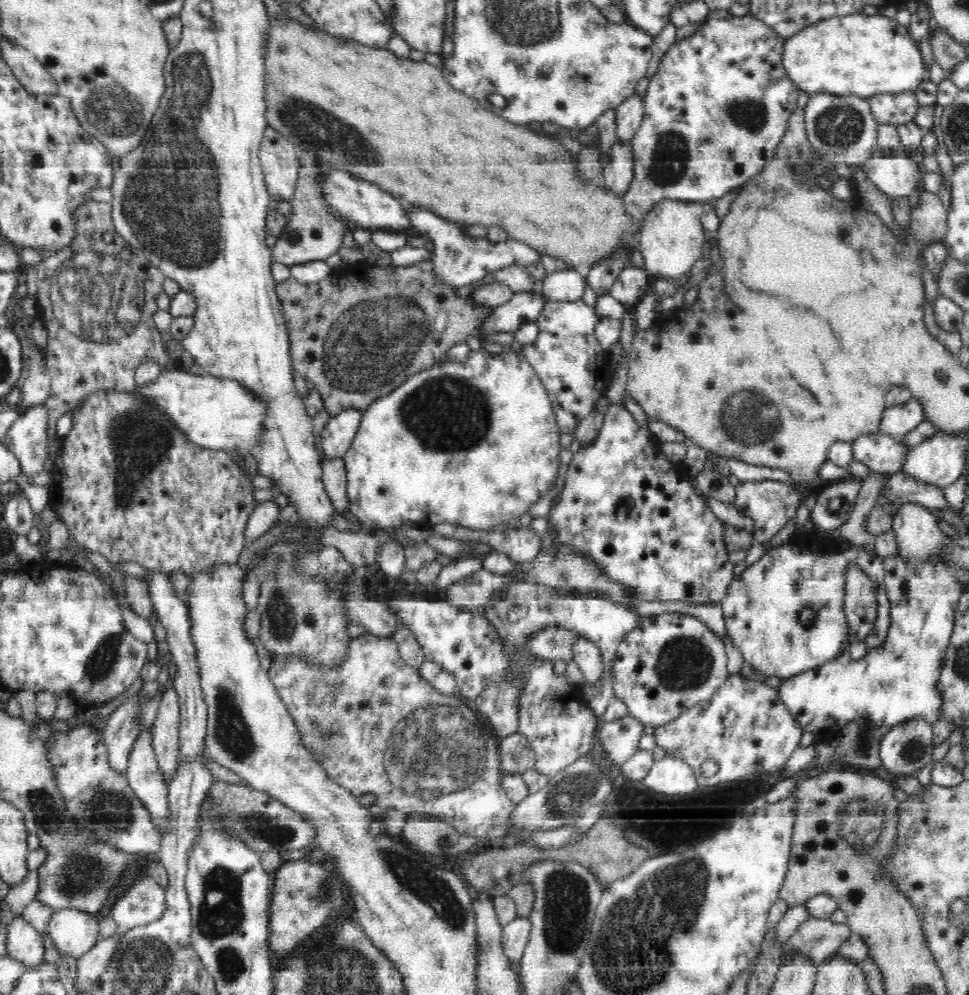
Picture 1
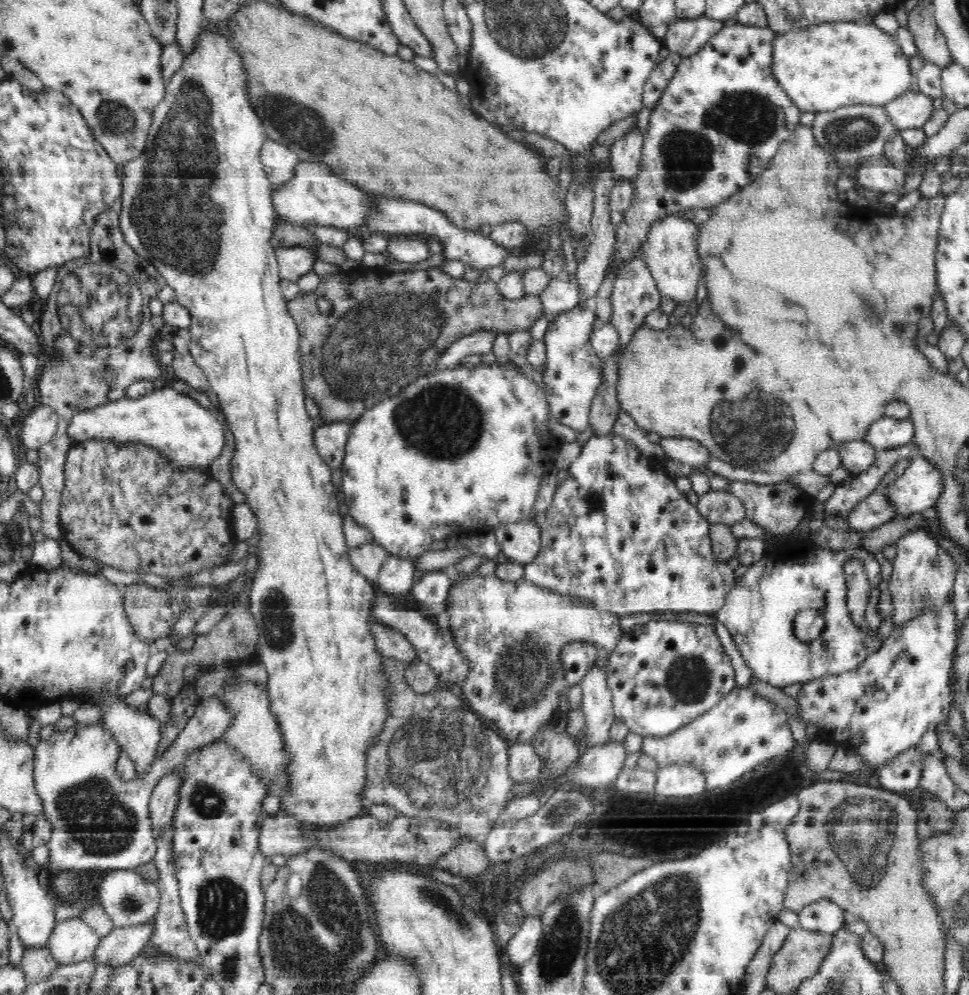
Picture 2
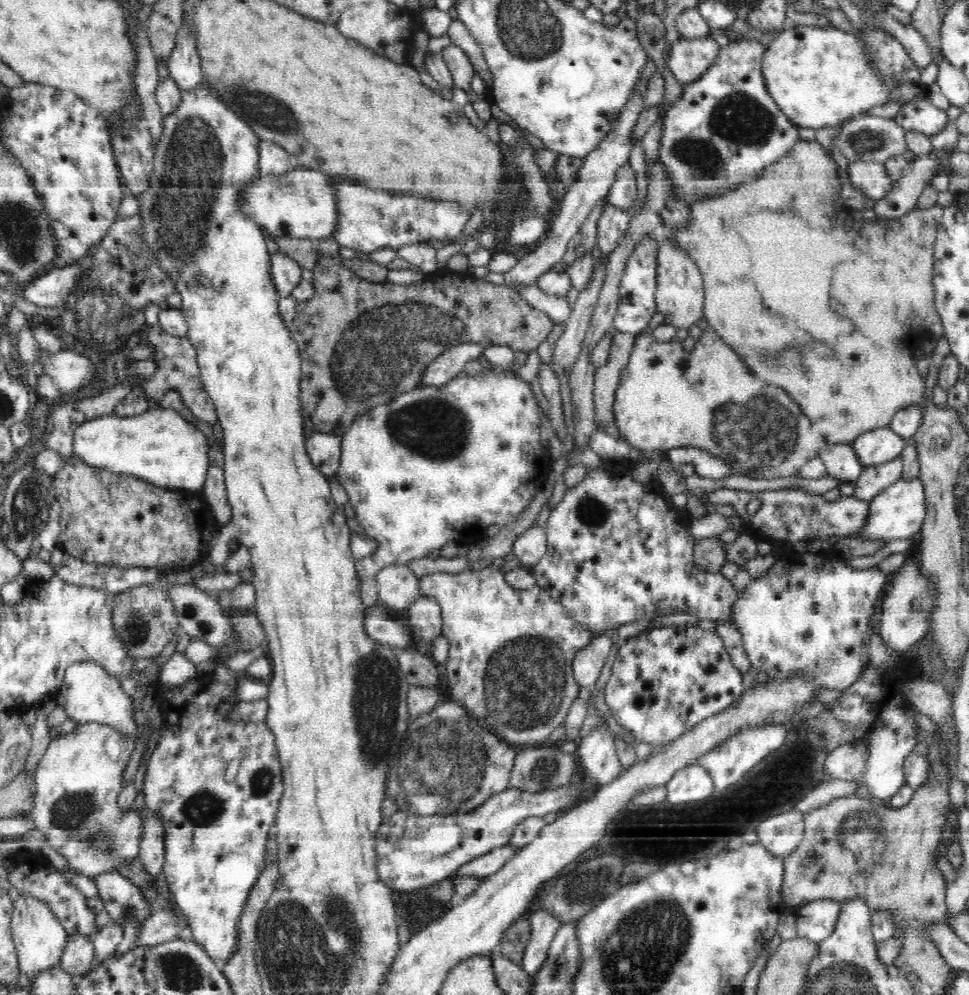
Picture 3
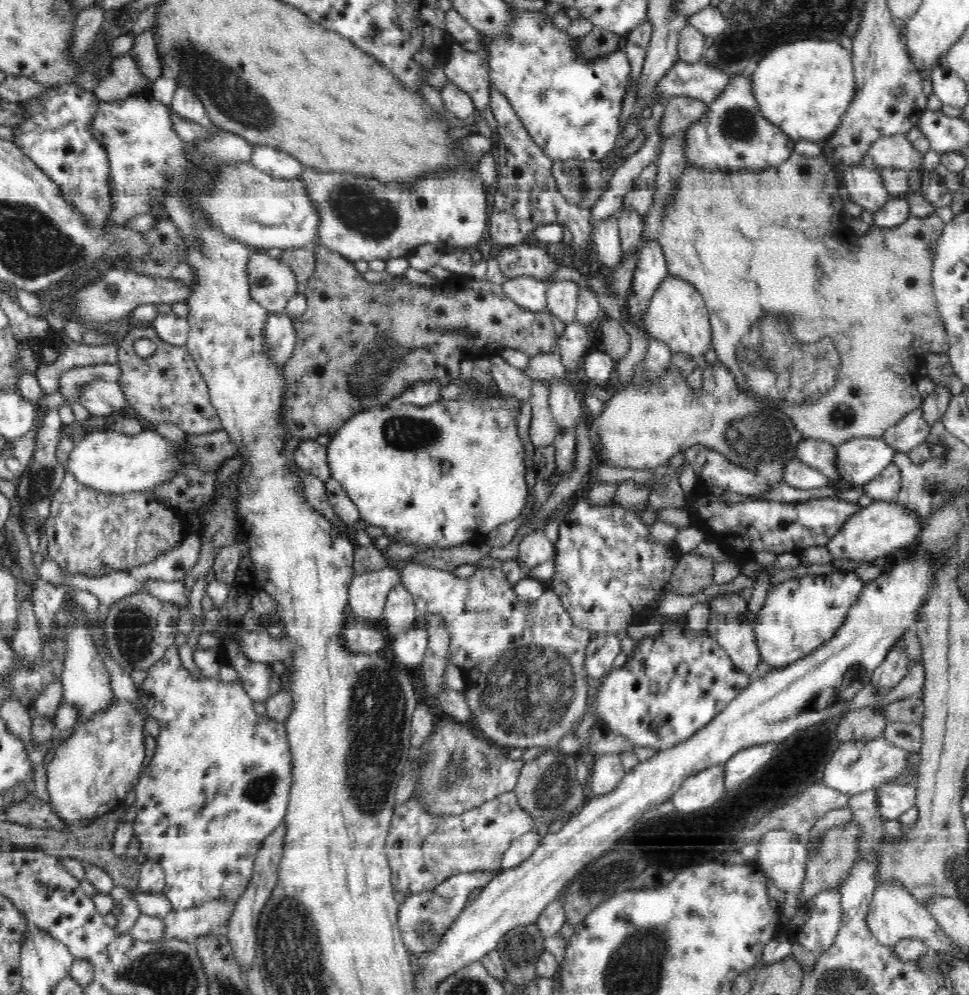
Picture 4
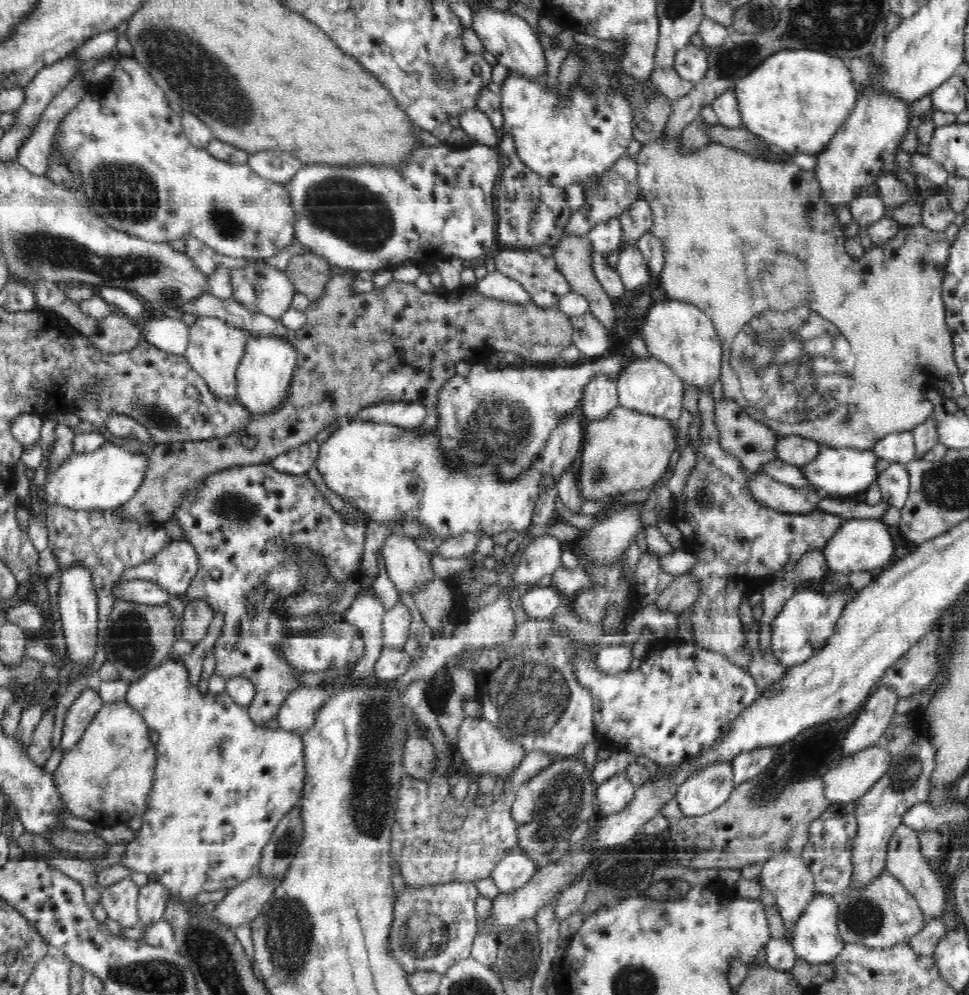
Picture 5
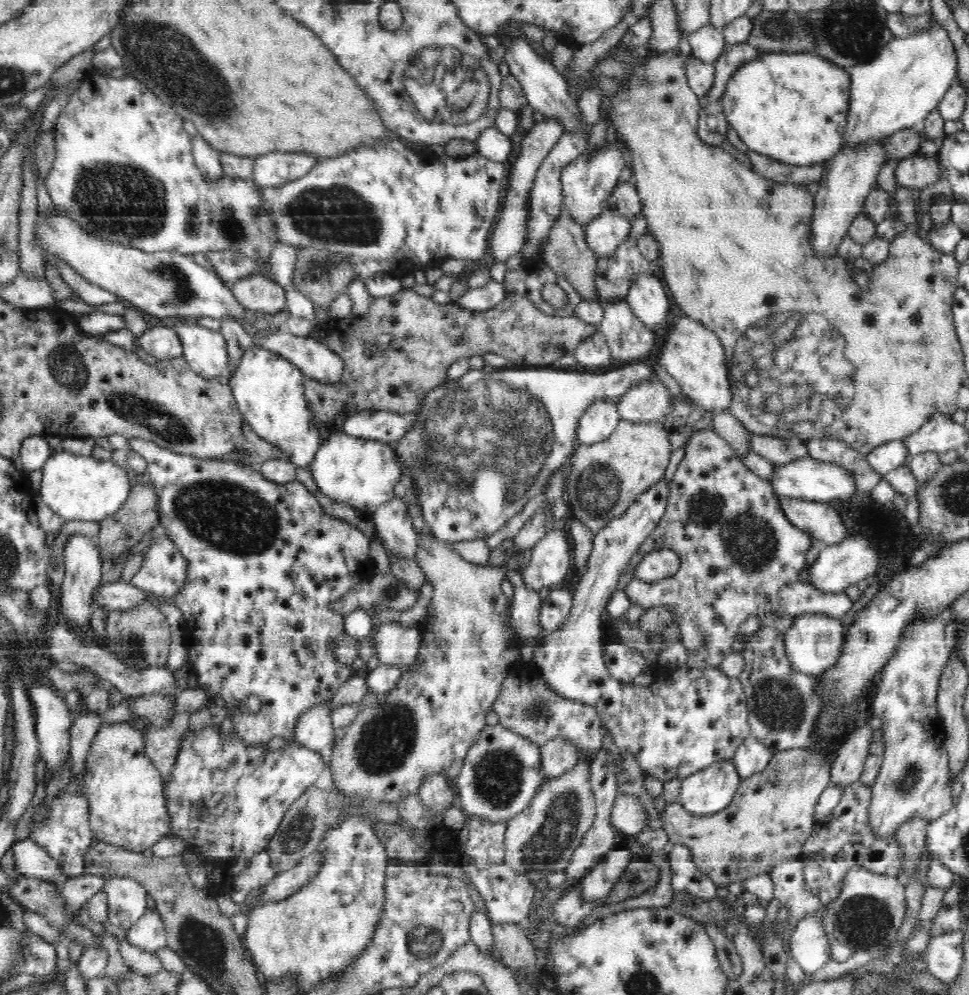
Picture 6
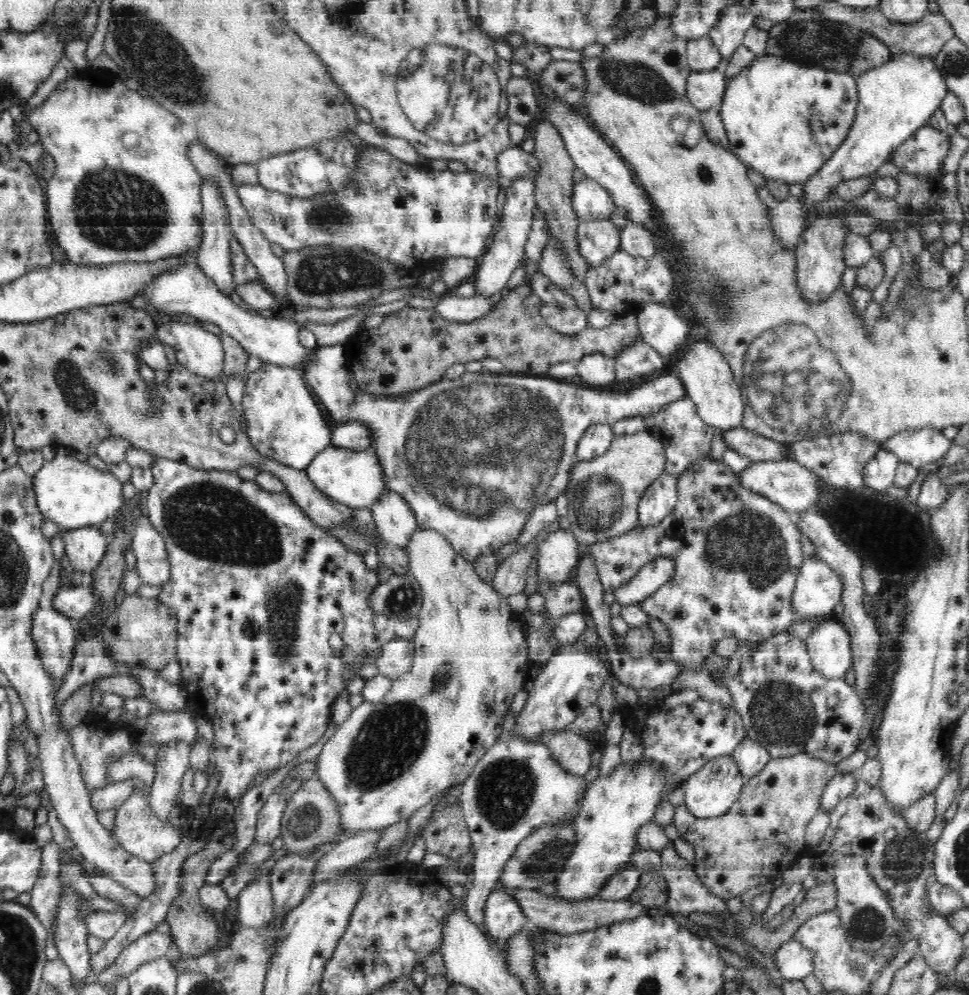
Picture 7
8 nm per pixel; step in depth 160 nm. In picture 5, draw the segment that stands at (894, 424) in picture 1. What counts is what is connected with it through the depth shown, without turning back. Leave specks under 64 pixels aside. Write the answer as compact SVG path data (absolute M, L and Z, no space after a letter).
M823 446L818 456L808 462L807 466L800 467L807 480L826 497L846 498L852 494L857 494L860 490L868 490L872 482L877 481L878 457L872 449L865 452L858 452L850 447L828 448Z

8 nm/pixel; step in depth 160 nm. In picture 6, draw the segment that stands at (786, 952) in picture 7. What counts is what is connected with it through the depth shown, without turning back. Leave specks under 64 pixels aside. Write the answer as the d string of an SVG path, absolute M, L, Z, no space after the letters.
M820 907L813 913L807 914L796 925L790 938L789 948L794 961L807 974L814 974L831 961L831 953L828 952L830 942L824 929L824 922L814 918L814 914L821 914L821 918L824 918L826 908Z

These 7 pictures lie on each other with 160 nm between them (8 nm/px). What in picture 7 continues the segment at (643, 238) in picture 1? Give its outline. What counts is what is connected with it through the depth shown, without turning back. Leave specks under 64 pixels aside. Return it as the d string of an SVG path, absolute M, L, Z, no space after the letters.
M708 338L691 342L686 350L680 353L674 366L668 369L678 372L680 380L684 383L686 398L695 402L697 413L707 425L723 431L742 428L744 400L740 385L732 378L733 372L729 362Z

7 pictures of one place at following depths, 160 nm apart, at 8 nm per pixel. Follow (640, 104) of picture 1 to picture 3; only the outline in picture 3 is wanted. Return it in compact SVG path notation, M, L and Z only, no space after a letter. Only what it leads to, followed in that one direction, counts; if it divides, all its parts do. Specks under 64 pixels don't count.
M626 161L616 171L616 174L616 178L605 196L605 201L608 205L616 206L633 214L633 204L638 194L636 172L634 172L630 163Z

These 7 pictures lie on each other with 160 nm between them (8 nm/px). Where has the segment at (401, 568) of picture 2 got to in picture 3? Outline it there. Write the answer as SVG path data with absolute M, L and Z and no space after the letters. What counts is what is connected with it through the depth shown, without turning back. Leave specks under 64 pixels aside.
M390 565L376 573L378 604L394 611L408 610L418 598L418 577L408 565Z

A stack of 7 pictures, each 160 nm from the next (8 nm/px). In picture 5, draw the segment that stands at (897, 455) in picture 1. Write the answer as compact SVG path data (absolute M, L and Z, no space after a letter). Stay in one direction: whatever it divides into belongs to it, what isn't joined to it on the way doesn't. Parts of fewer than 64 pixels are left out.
M798 435L783 436L774 444L774 454L780 461L804 467L818 456L822 445Z

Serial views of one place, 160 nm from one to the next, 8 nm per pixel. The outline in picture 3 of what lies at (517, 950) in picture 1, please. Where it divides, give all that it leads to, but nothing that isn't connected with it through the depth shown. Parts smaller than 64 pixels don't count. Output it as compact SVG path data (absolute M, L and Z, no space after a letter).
M534 910L528 919L531 926L530 938L522 956L522 968L533 976L546 964L548 948L561 922L545 910Z

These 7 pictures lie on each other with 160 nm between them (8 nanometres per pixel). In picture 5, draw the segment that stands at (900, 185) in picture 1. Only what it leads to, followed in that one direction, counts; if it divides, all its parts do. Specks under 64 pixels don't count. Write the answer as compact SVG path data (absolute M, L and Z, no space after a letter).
M876 185L868 186L864 196L854 198L850 205L850 211L853 218L854 227L864 226L868 228L869 224L878 222L880 218L886 215L886 206L878 196Z

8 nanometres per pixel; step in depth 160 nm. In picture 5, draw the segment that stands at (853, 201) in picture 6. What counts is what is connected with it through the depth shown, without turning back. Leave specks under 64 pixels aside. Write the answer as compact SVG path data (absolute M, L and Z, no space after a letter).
M868 90L868 96L859 96L858 94L858 100L854 106L837 136L833 138L830 144L826 145L824 150L816 154L815 176L818 177L819 192L822 194L823 202L829 208L838 206L842 202L852 202L854 198L864 196L868 186L874 184L877 181L876 178L880 176L880 168L884 166L884 158L897 152L898 146L902 144L908 130L910 130L910 106L901 104L893 98L887 98L887 96L877 94L877 92L869 96Z

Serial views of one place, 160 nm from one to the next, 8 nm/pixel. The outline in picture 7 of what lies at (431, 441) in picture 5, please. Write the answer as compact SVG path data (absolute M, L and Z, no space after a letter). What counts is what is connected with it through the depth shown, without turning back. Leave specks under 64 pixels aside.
M330 443L312 459L305 472L320 493L356 510L358 507L371 508L383 492L388 492L382 470L380 461L375 460L372 451L352 451Z

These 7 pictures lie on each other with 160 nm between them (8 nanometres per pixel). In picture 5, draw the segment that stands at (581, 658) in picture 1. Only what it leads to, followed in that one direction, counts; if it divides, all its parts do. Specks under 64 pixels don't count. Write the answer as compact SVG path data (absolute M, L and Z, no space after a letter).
M615 773L596 789L595 802L600 815L621 811L631 800L635 786L624 773Z

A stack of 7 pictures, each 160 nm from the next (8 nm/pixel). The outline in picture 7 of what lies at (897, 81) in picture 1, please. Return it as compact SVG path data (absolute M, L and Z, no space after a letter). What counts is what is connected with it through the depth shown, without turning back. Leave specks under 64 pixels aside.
M766 55L758 57L750 66L746 66L739 74L728 80L726 92L722 97L722 102L720 102L718 109L720 110L720 116L723 118L727 138L730 142L730 152L734 153L734 156L738 157L738 160L742 164L750 168L752 172L756 172L762 179L780 179L780 181L784 181L790 186L791 184L805 183L845 143L856 120L858 101L857 78L852 74L827 72L827 70L818 65L802 65Z

